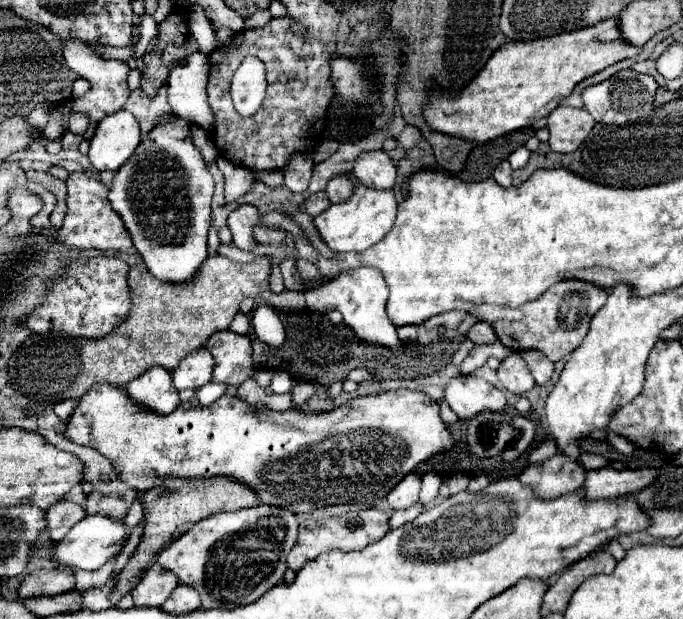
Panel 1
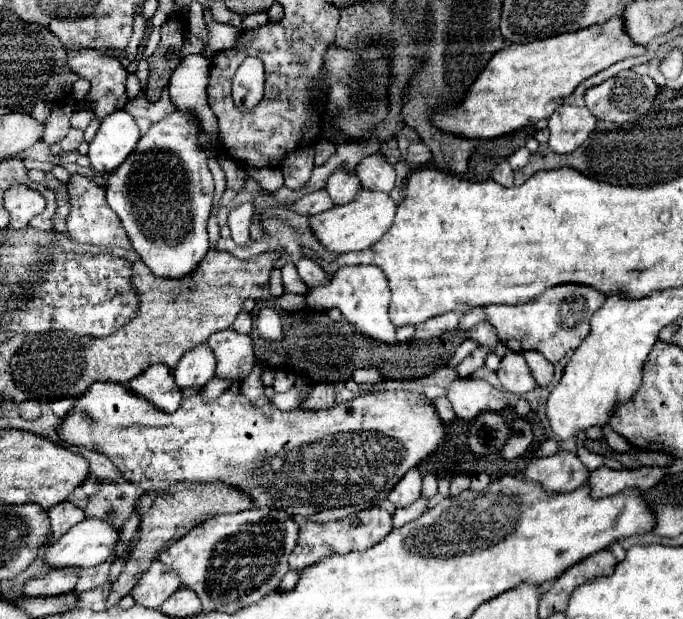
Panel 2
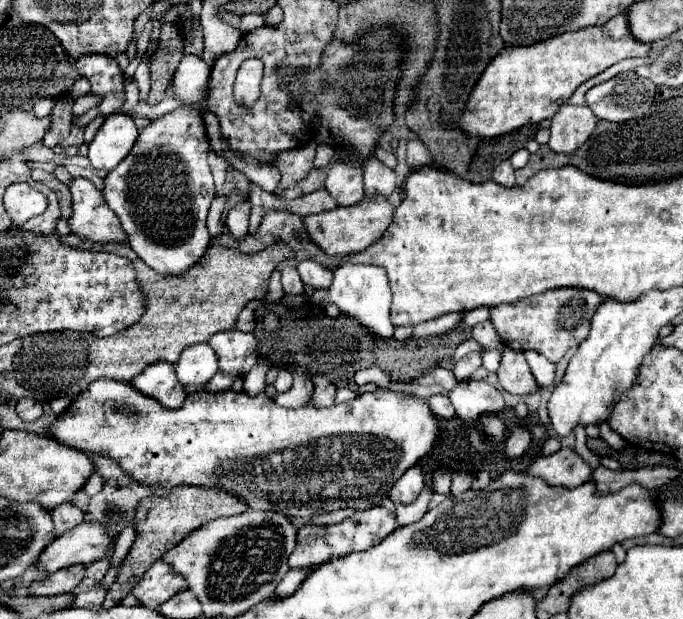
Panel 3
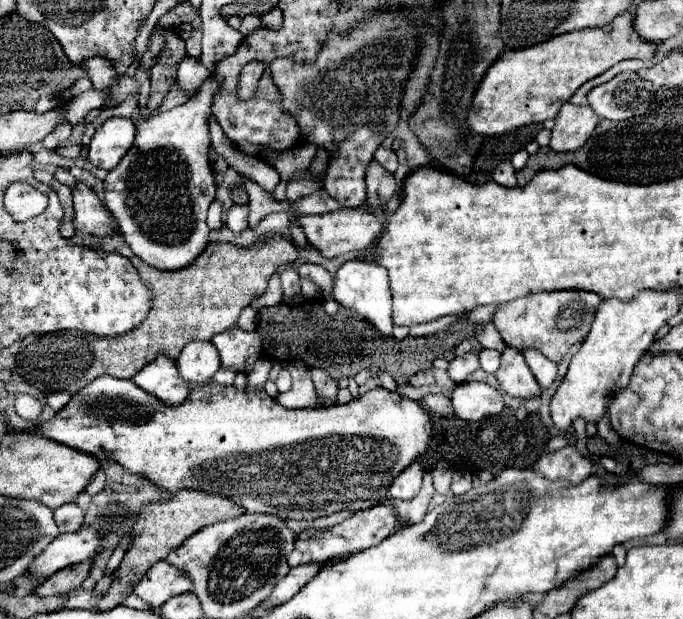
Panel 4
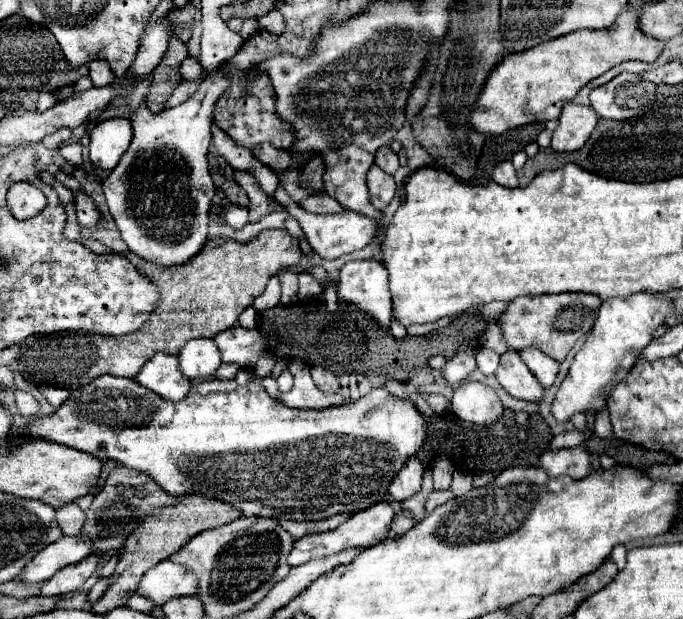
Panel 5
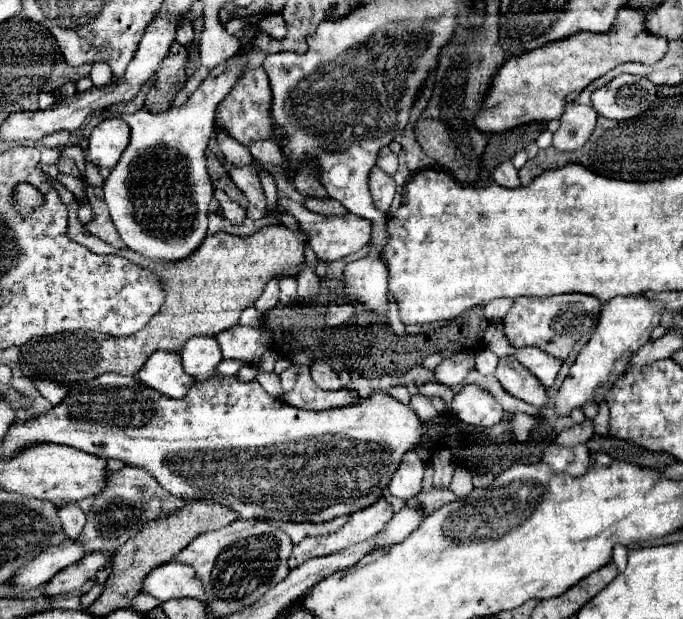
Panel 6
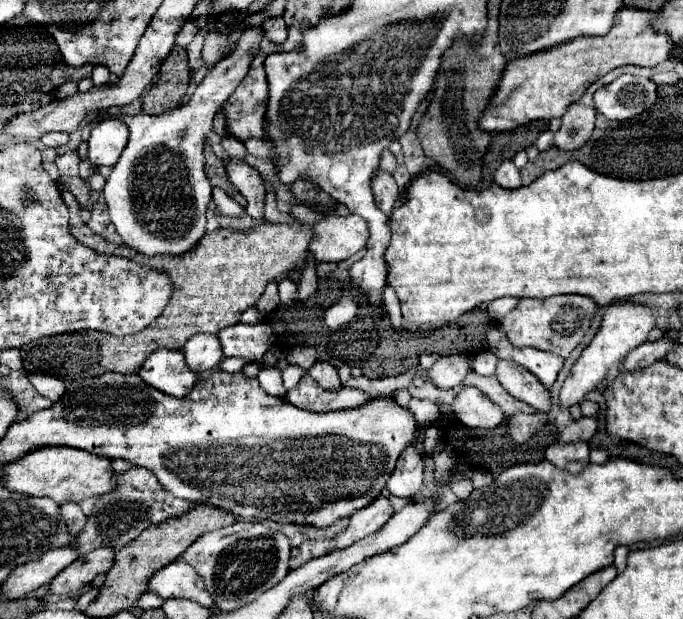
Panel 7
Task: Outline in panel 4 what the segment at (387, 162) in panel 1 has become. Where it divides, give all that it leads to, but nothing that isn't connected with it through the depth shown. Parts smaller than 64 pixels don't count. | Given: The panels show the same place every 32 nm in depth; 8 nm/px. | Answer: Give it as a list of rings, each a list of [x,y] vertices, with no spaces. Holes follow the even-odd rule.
[[[372,162],[366,172],[366,186],[368,186],[368,202],[374,206],[384,206],[396,190],[396,180],[378,162]]]

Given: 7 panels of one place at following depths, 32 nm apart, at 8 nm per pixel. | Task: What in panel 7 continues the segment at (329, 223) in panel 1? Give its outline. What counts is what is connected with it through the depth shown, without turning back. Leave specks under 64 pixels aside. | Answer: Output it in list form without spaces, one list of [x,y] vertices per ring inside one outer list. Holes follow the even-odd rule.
[[[292,204],[290,212],[304,220],[304,224],[314,226],[310,252],[314,254],[316,264],[342,262],[366,246],[368,224],[356,214],[320,216],[306,212],[306,208],[300,204]]]

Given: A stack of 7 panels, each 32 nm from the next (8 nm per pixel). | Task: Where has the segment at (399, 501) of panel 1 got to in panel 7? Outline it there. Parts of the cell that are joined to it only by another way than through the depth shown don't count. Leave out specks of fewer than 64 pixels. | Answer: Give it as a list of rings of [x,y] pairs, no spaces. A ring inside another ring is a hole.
[[[414,444],[404,448],[392,476],[388,478],[390,494],[412,498],[422,486],[422,468],[424,468],[424,460],[420,456],[420,450]]]

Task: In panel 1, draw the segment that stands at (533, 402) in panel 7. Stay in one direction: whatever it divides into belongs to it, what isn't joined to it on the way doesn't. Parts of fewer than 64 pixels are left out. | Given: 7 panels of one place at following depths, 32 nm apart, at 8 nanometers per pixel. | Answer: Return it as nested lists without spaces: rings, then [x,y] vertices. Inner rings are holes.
[[[512,352],[506,360],[502,360],[502,364],[498,368],[498,378],[500,378],[502,386],[514,394],[524,394],[524,392],[532,390],[536,384],[532,380],[528,366],[516,352]]]

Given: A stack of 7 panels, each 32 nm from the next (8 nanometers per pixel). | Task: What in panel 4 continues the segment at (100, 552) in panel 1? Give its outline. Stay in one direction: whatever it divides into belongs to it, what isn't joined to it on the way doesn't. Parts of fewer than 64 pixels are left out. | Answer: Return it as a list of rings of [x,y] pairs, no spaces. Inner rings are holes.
[[[80,528],[80,532],[74,534],[60,534],[52,544],[46,546],[44,552],[40,552],[30,566],[26,568],[26,574],[36,578],[50,578],[56,570],[62,570],[66,566],[90,560],[98,556],[100,550],[100,534],[92,532],[88,528]]]

